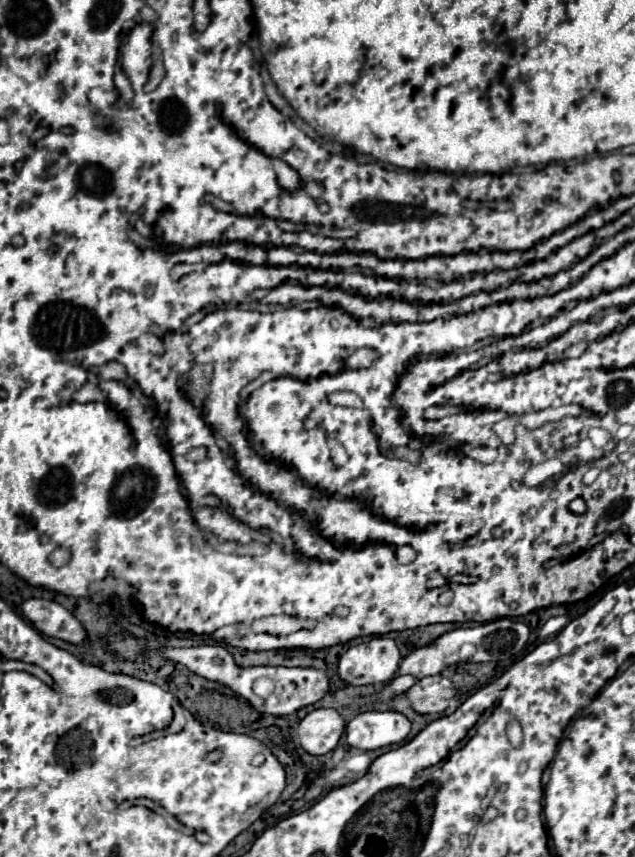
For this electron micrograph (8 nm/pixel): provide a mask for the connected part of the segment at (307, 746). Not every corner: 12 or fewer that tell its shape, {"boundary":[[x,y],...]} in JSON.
{"boundary":[[315,709],[297,727],[311,755],[333,751],[345,731],[335,709]]}

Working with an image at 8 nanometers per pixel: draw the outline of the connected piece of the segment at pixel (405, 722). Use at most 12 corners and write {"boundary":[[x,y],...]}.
{"boundary":[[365,711],[347,723],[347,743],[369,751],[411,731],[397,711]]}

